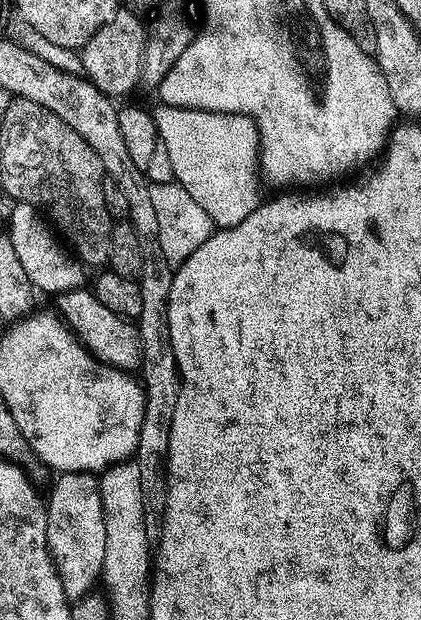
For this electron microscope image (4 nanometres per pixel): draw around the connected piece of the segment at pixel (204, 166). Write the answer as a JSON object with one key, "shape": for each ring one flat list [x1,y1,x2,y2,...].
{"shape":[[159,107,154,112,154,121,158,127,160,143,168,149,168,158,174,163,174,178,194,201,212,218,218,228,235,228,248,214,258,209,258,184,260,169,258,167,258,127,250,116,241,116,231,112,209,112,195,108]]}

